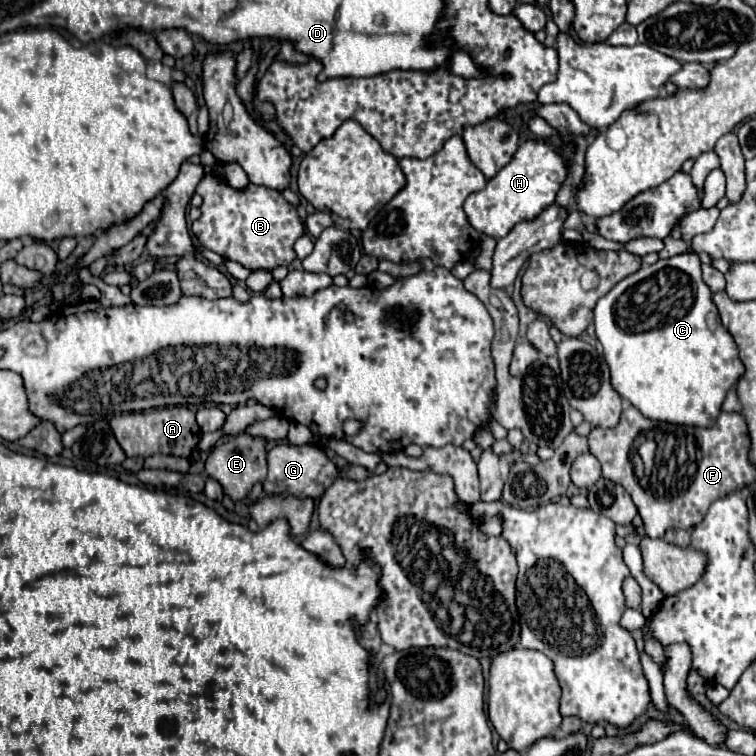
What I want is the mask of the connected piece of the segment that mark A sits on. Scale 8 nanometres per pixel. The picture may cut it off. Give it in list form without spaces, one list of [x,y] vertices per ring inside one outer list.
[[[167,406],[153,410],[149,414],[147,412],[117,414],[111,418],[111,430],[127,456],[141,456],[141,458],[153,454],[171,454],[189,458],[201,436],[201,428],[195,422],[195,414],[181,406]]]

